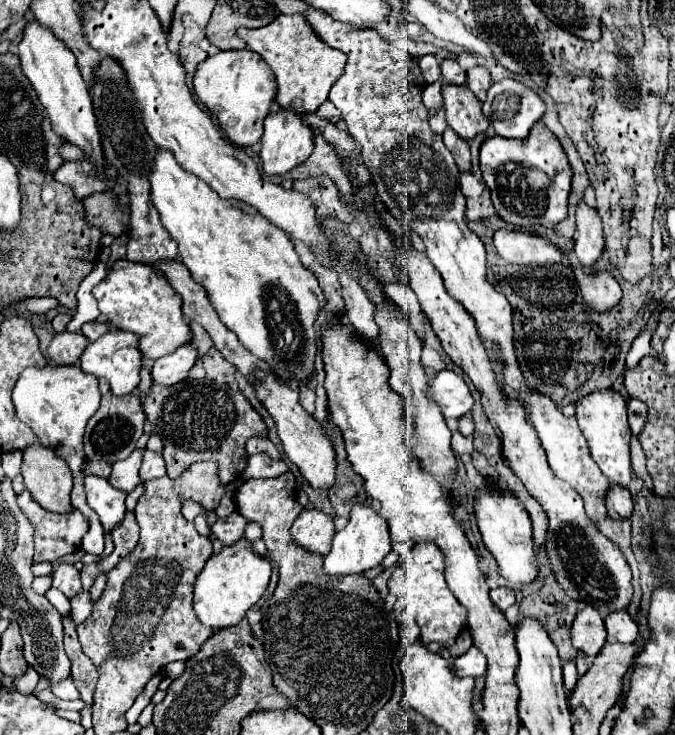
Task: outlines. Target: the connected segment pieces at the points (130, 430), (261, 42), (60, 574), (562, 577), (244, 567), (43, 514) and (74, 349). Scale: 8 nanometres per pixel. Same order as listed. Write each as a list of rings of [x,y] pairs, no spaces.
[[[99,379],[99,389],[103,393],[101,407],[99,411],[89,419],[87,429],[85,429],[85,455],[87,459],[103,459],[109,463],[115,463],[119,459],[129,457],[129,453],[135,449],[135,441],[143,435],[145,427],[145,413],[139,401],[139,395],[125,395],[125,397],[115,397],[109,391],[109,381]]]
[[[301,13],[279,15],[273,23],[259,29],[239,27],[237,35],[247,41],[249,49],[257,51],[273,71],[277,81],[277,103],[295,113],[315,111],[323,101],[327,101],[331,87],[343,75],[347,55],[325,45]]]
[[[61,565],[53,575],[53,587],[59,589],[67,599],[73,599],[83,589],[79,571],[73,565]]]
[[[411,241],[409,249],[405,251],[407,257],[407,271],[409,271],[409,285],[419,297],[421,309],[433,325],[435,335],[439,337],[445,353],[451,357],[455,365],[463,369],[463,373],[473,381],[477,391],[481,393],[483,409],[497,431],[497,437],[503,443],[503,457],[513,473],[523,481],[527,491],[541,503],[541,507],[549,515],[549,531],[545,549],[555,569],[555,577],[563,591],[571,595],[575,601],[593,605],[599,613],[609,615],[613,611],[623,611],[629,607],[633,599],[633,585],[631,585],[631,569],[619,551],[619,547],[609,541],[597,525],[587,517],[583,509],[583,499],[569,487],[565,481],[557,479],[547,465],[545,449],[537,439],[537,431],[527,423],[527,413],[519,399],[509,395],[495,379],[493,365],[489,359],[487,349],[483,347],[473,317],[465,311],[465,307],[455,301],[443,285],[439,271],[429,263],[425,253],[421,253],[415,243]]]
[[[233,511],[225,519],[217,519],[215,525],[211,527],[215,537],[223,545],[231,545],[231,547],[223,547],[221,553],[211,555],[195,581],[193,609],[199,617],[199,621],[211,629],[225,629],[225,627],[237,625],[245,617],[245,613],[267,591],[267,585],[271,579],[271,563],[267,559],[259,557],[257,553],[253,553],[251,543],[247,539],[243,539],[245,527],[247,527],[247,519],[239,511]]]
[[[23,491],[21,495],[17,495],[17,501],[19,501],[19,507],[23,509],[23,513],[29,517],[29,521],[35,525],[35,557],[33,557],[35,563],[55,561],[55,559],[69,555],[81,547],[81,539],[89,529],[89,521],[85,519],[85,515],[81,511],[73,509],[69,515],[45,511],[39,503],[33,501],[29,491]]]
[[[57,333],[47,347],[49,359],[57,365],[77,365],[83,349],[87,347],[87,337],[83,333]]]

